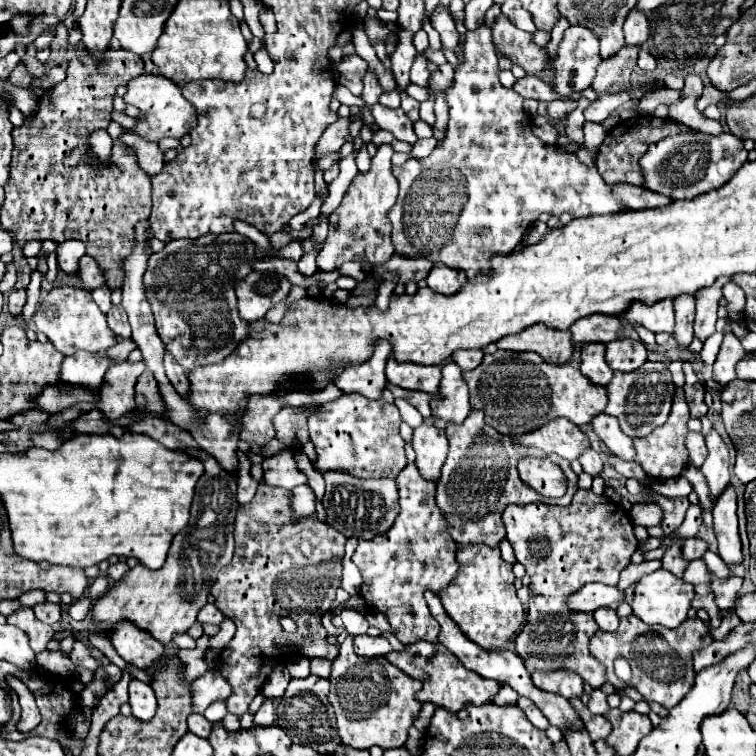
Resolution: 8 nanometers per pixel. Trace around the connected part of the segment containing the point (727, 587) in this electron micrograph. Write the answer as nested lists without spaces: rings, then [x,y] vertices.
[[[712,575],[712,593],[716,597],[716,605],[720,611],[732,611],[736,607],[736,597],[742,589],[742,579],[732,577],[730,581],[720,581]]]

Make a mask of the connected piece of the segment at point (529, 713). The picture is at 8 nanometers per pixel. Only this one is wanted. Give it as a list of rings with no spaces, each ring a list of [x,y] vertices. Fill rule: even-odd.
[[[520,697],[518,699],[518,707],[524,711],[524,715],[526,715],[526,719],[536,727],[536,729],[548,729],[550,727],[550,723],[548,723],[548,719],[544,719],[544,715],[542,715],[542,711],[530,701],[530,699],[526,699],[526,697]]]

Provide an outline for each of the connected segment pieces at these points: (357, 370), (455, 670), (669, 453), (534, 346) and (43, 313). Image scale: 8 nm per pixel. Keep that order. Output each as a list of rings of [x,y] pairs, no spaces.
[[[386,341],[376,343],[374,355],[362,365],[348,365],[336,379],[334,385],[342,393],[360,393],[368,399],[380,399],[386,389],[384,367],[390,357],[390,345]]]
[[[418,641],[412,645],[406,645],[406,649],[402,653],[388,653],[386,659],[396,665],[398,669],[402,669],[406,675],[416,677],[422,681],[422,689],[418,691],[416,699],[420,703],[434,703],[436,707],[446,707],[448,711],[460,711],[464,709],[468,703],[472,705],[484,705],[490,703],[494,699],[494,695],[498,693],[500,685],[496,681],[484,679],[480,675],[476,675],[474,671],[468,671],[460,659],[456,659],[456,655],[452,655],[452,651],[448,651],[444,645],[440,643],[428,643],[428,641]]]
[[[678,387],[676,389],[676,401],[672,405],[668,423],[664,423],[662,427],[656,427],[656,431],[652,431],[652,435],[644,437],[644,439],[634,439],[634,447],[636,447],[636,457],[634,461],[638,461],[642,465],[642,469],[646,471],[646,475],[654,477],[654,479],[668,479],[668,477],[678,477],[684,473],[686,465],[688,465],[688,451],[684,447],[684,439],[688,435],[688,403],[684,401],[684,391]]]
[[[534,325],[524,329],[522,333],[508,335],[496,343],[498,349],[504,351],[534,351],[546,363],[568,363],[572,357],[572,341],[568,331],[554,331],[544,325]]]
[[[54,287],[36,307],[34,323],[36,323],[36,329],[42,331],[48,337],[48,341],[62,355],[72,355],[78,349],[84,349],[90,353],[100,353],[100,351],[106,351],[108,347],[116,345],[116,335],[108,327],[106,315],[98,309],[92,295],[84,289]]]

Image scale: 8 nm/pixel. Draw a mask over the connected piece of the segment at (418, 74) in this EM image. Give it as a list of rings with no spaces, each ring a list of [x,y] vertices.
[[[418,53],[416,59],[414,59],[414,65],[412,65],[412,71],[410,71],[410,79],[414,85],[420,85],[420,87],[428,87],[428,77],[430,77],[430,71],[428,71],[428,57],[426,53]]]

